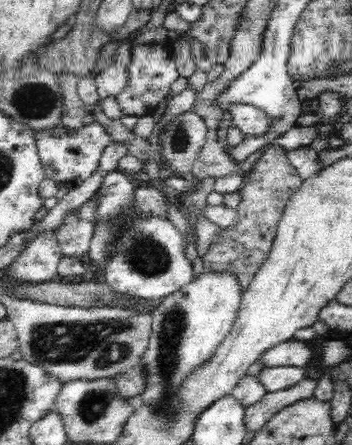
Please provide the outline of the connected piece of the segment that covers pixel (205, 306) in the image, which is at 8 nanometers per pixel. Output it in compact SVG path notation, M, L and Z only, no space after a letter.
M206 271L175 294L165 296L152 311L152 334L142 356L147 375L146 389L138 397L155 411L171 415L177 410L177 392L184 380L215 354L235 326L242 293L232 271Z

